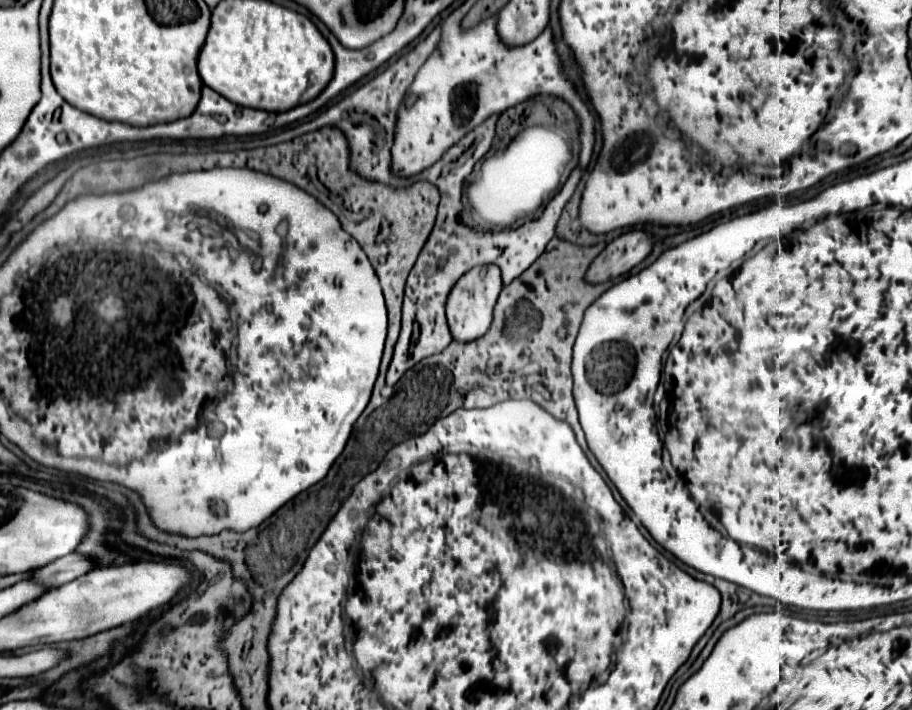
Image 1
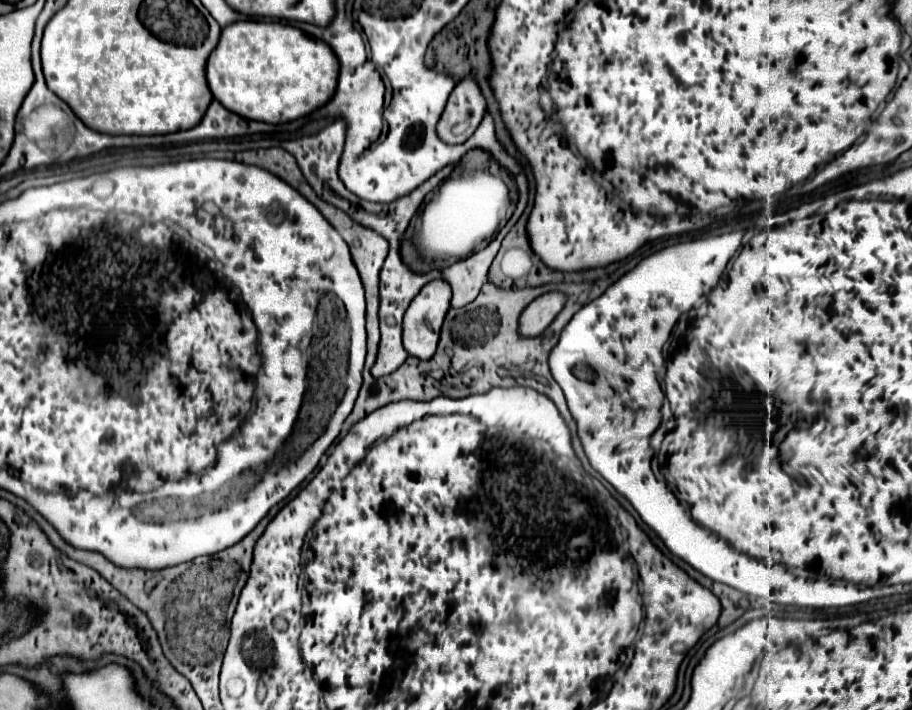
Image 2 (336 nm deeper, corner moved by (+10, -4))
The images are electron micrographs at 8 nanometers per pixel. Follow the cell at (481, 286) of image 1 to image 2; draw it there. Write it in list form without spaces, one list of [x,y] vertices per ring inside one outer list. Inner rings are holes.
[[[433,280],[425,284],[419,290],[419,294],[413,298],[413,302],[409,304],[403,316],[403,348],[409,352],[409,356],[415,356],[419,360],[429,360],[435,354],[441,322],[449,310],[449,298],[451,298],[451,290],[445,280]]]

